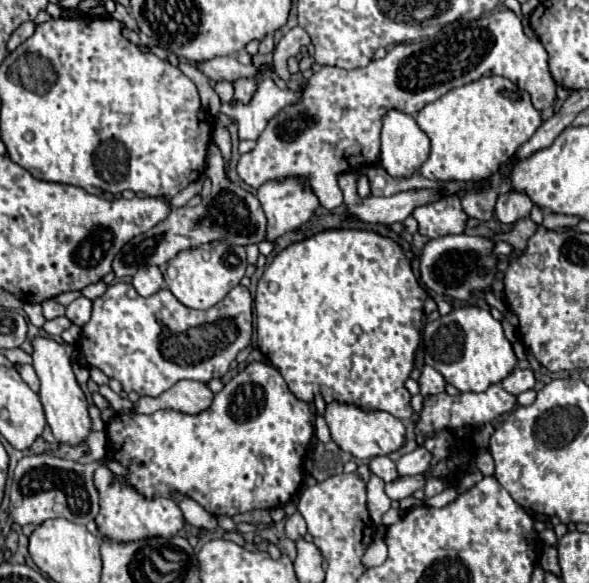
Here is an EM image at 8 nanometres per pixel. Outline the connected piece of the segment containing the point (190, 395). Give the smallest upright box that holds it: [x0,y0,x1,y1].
[135,380,213,414]

